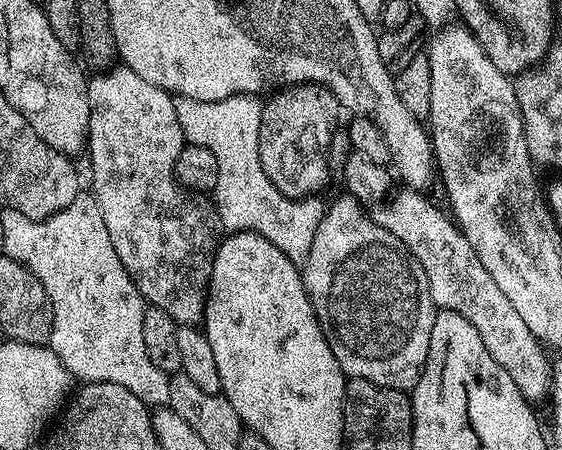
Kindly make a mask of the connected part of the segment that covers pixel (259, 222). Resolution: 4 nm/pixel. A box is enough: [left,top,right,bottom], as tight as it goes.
[174,94,327,266]

